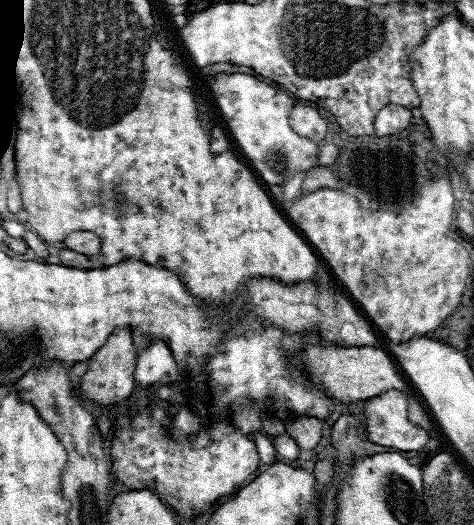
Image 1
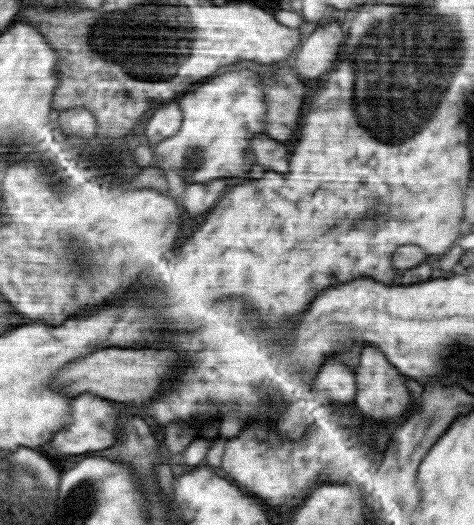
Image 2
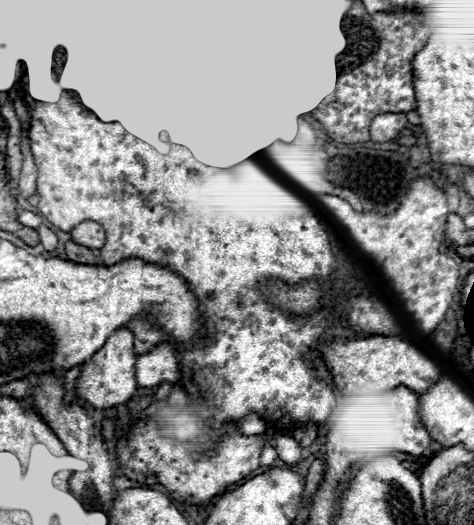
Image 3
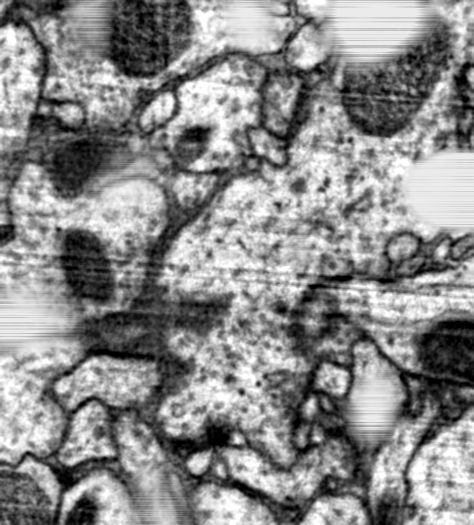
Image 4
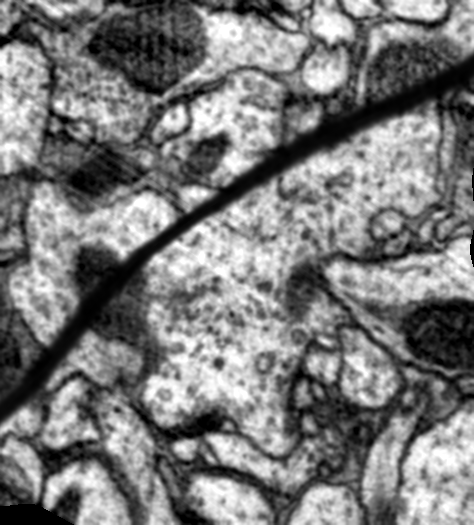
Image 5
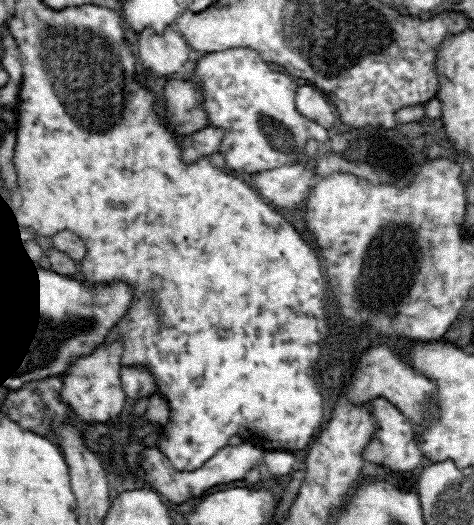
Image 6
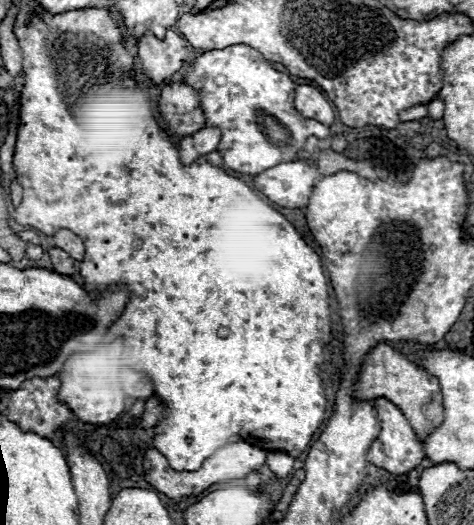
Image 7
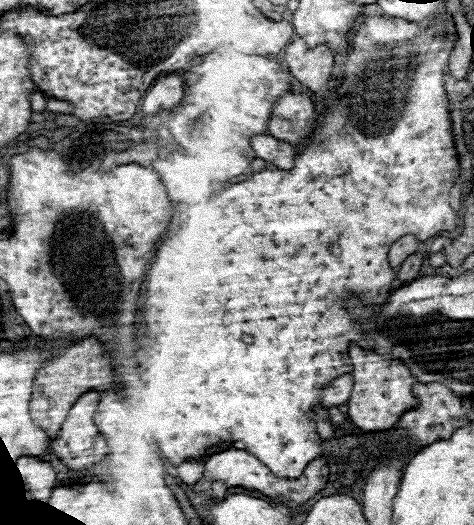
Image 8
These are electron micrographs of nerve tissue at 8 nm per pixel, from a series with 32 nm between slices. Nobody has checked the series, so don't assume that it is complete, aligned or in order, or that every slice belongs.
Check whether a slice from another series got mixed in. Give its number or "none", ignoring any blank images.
none

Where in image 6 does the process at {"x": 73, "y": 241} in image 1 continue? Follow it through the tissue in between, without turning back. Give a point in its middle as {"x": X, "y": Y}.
{"x": 66, "y": 242}

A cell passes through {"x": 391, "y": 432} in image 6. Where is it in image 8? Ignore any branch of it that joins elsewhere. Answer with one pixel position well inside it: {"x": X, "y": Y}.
{"x": 80, "y": 445}

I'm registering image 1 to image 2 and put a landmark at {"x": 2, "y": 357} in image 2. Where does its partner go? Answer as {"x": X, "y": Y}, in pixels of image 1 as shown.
{"x": 453, "y": 373}

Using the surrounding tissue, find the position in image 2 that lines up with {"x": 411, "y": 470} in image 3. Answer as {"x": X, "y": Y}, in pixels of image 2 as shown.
{"x": 67, "y": 471}

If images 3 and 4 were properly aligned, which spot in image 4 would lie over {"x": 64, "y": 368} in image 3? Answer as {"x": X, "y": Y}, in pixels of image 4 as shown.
{"x": 417, "y": 374}

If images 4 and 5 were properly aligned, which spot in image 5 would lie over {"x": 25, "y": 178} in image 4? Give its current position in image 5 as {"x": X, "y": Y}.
{"x": 40, "y": 198}

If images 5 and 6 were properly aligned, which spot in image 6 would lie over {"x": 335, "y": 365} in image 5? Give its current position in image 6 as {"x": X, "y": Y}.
{"x": 127, "y": 380}

